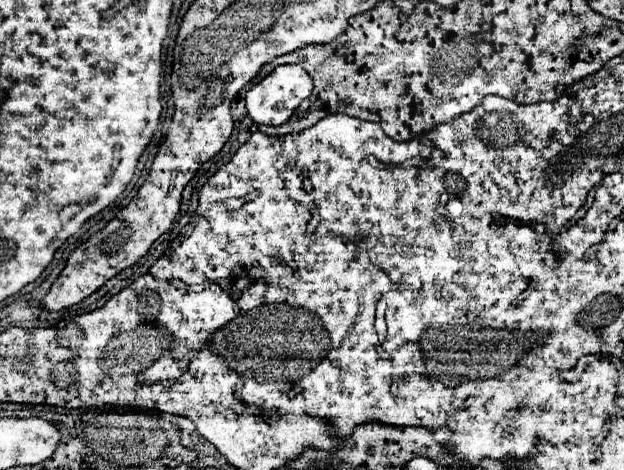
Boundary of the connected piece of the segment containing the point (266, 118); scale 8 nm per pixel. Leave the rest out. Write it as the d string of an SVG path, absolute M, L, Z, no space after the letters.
M282 65L276 67L268 77L264 77L258 85L254 85L244 101L246 101L246 109L252 121L260 123L260 125L284 125L292 113L298 109L298 105L312 93L312 81L308 77L308 73L300 67L300 65Z

